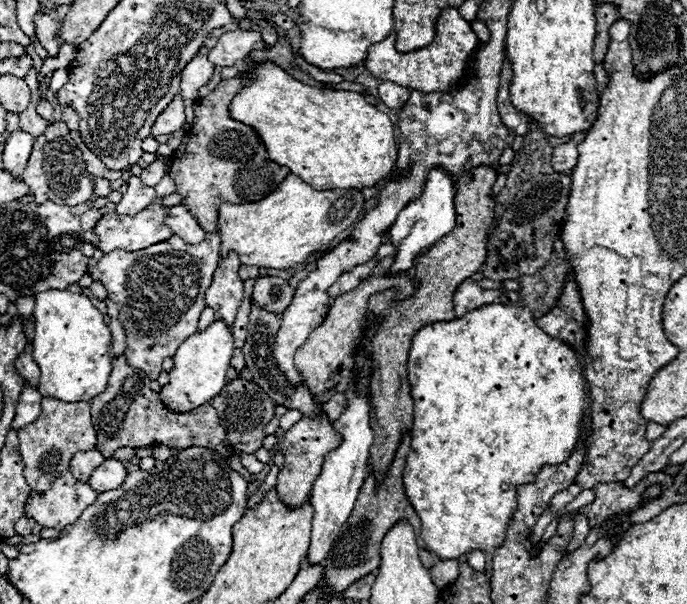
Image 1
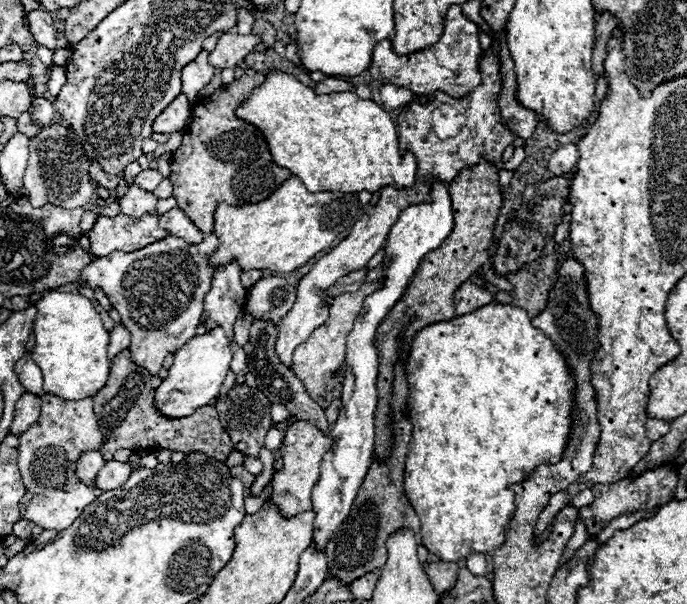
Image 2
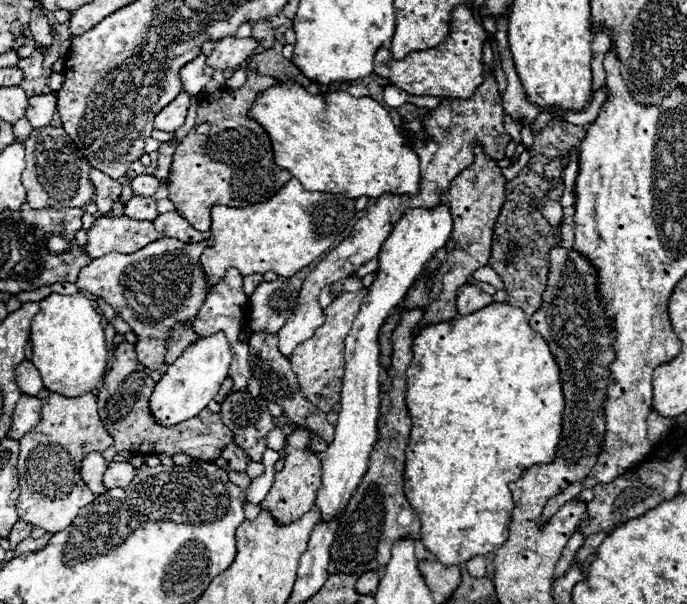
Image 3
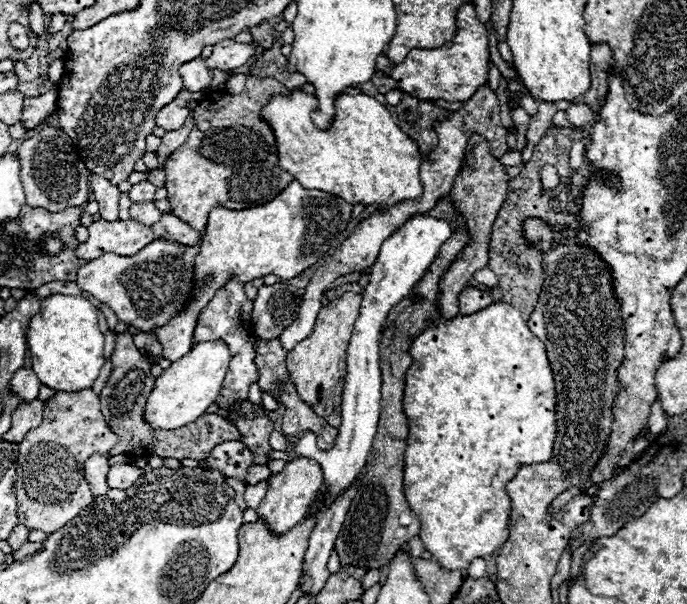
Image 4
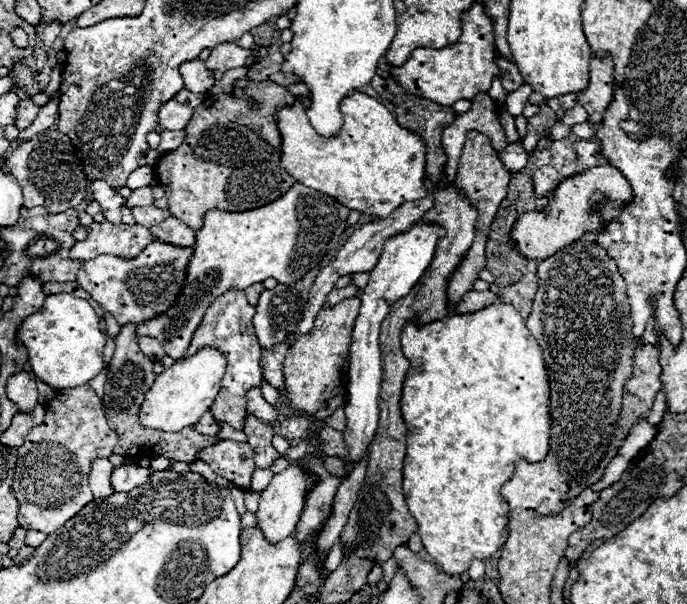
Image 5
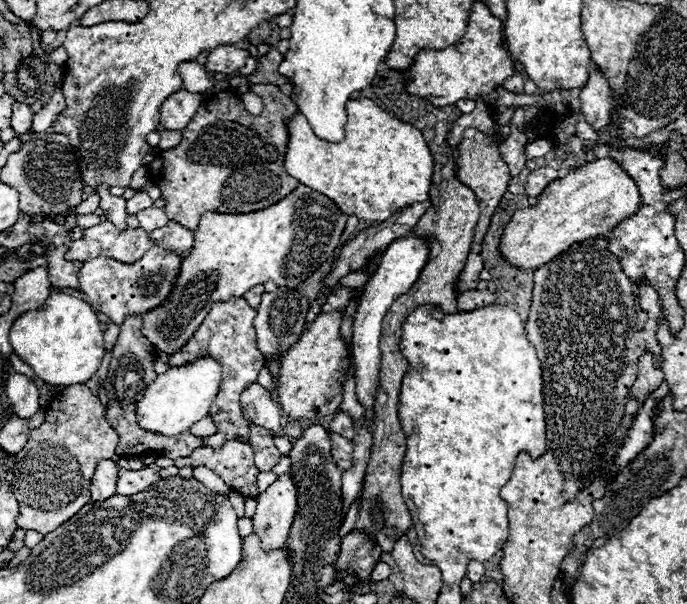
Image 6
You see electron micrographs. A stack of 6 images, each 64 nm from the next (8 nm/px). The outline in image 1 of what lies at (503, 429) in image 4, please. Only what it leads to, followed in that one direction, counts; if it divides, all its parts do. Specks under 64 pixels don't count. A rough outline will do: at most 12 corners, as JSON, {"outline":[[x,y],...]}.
{"outline":[[530,309],[414,334],[404,488],[442,560],[568,460],[578,354]]}

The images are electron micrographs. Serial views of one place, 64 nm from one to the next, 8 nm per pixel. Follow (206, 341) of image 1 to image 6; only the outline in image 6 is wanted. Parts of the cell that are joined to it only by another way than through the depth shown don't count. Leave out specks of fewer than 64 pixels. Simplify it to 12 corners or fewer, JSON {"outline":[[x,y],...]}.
{"outline":[[210,356],[170,366],[136,408],[142,428],[176,436],[208,414],[222,382]]}

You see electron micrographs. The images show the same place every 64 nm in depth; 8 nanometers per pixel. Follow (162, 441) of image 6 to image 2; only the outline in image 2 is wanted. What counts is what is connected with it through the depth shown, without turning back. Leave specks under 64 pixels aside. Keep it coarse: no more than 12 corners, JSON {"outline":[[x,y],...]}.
{"outline":[[124,350],[94,396],[106,438],[120,448],[232,452],[212,406],[186,418],[156,410],[148,372]]}

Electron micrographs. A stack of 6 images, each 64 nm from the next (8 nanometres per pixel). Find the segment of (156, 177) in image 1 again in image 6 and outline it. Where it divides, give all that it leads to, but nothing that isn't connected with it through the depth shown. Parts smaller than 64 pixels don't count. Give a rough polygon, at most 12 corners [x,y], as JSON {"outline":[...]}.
{"outline":[[138,190],[128,202],[128,214],[150,208],[148,192]]}

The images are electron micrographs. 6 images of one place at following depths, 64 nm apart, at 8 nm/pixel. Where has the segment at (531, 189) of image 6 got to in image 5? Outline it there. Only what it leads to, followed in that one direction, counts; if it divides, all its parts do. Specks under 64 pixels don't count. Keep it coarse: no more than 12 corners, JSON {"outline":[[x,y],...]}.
{"outline":[[542,166],[534,174],[536,196],[548,196],[560,184],[554,166]]}

